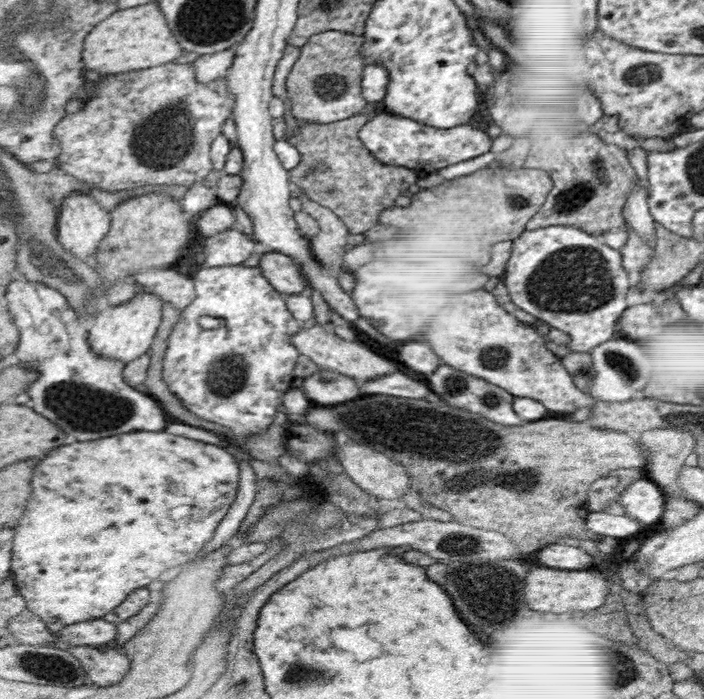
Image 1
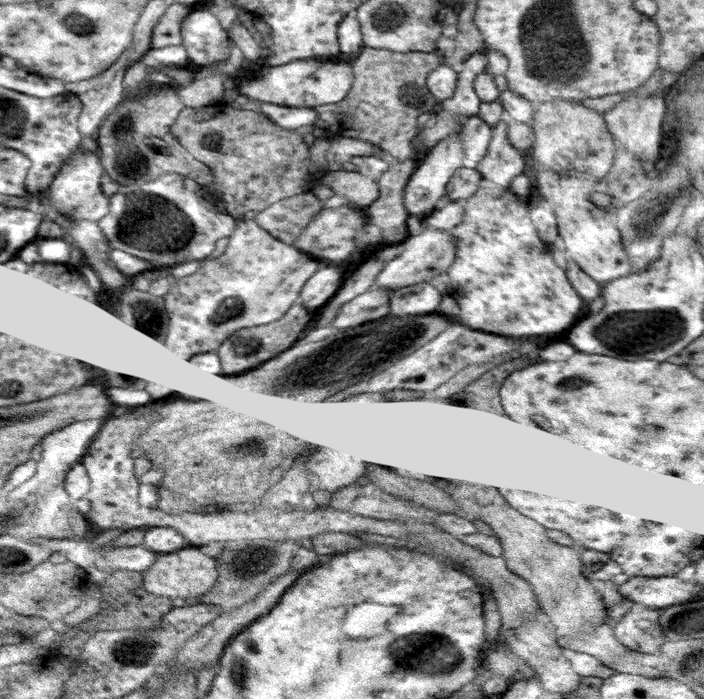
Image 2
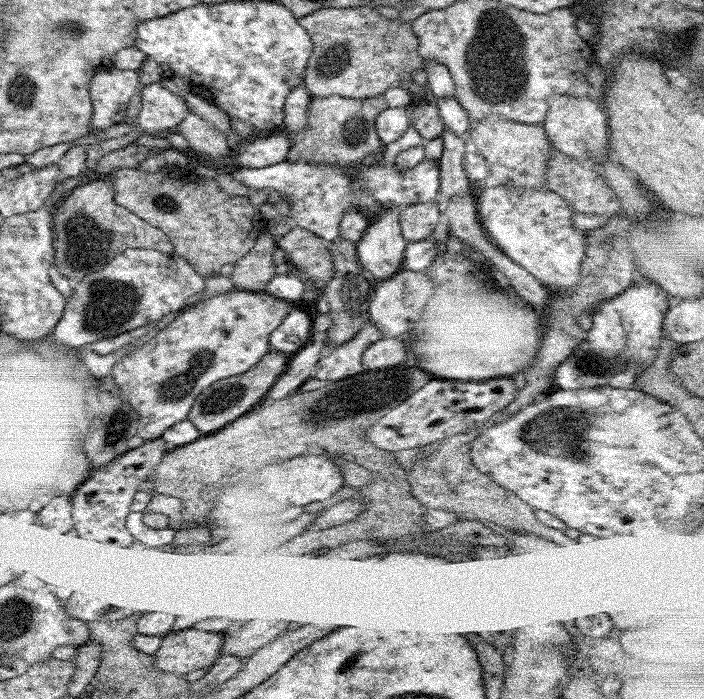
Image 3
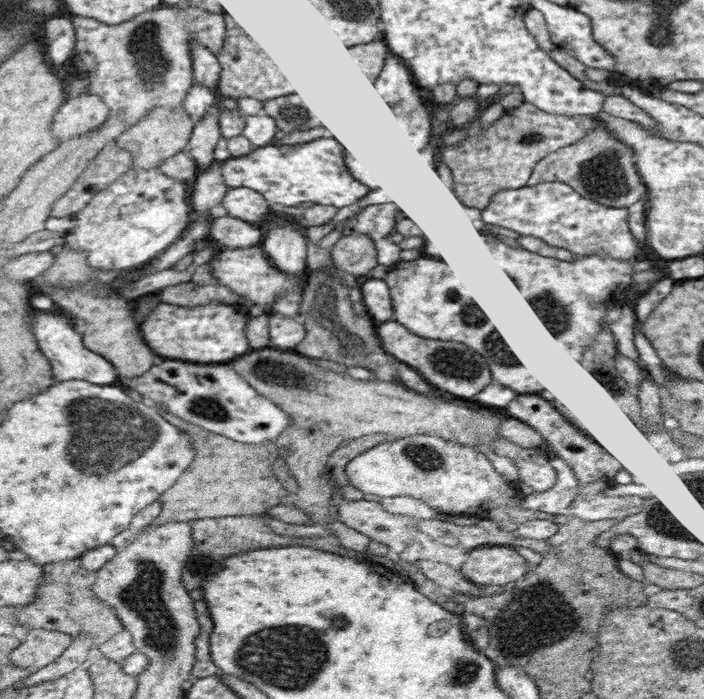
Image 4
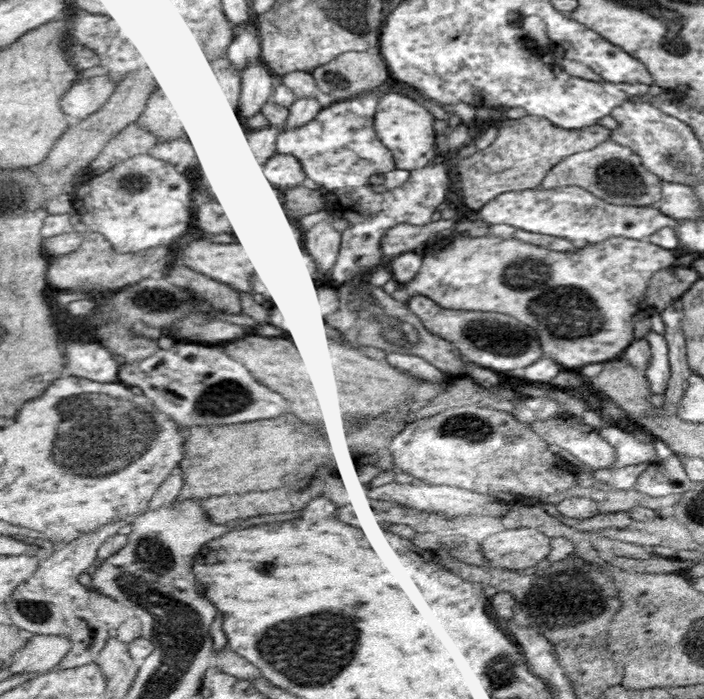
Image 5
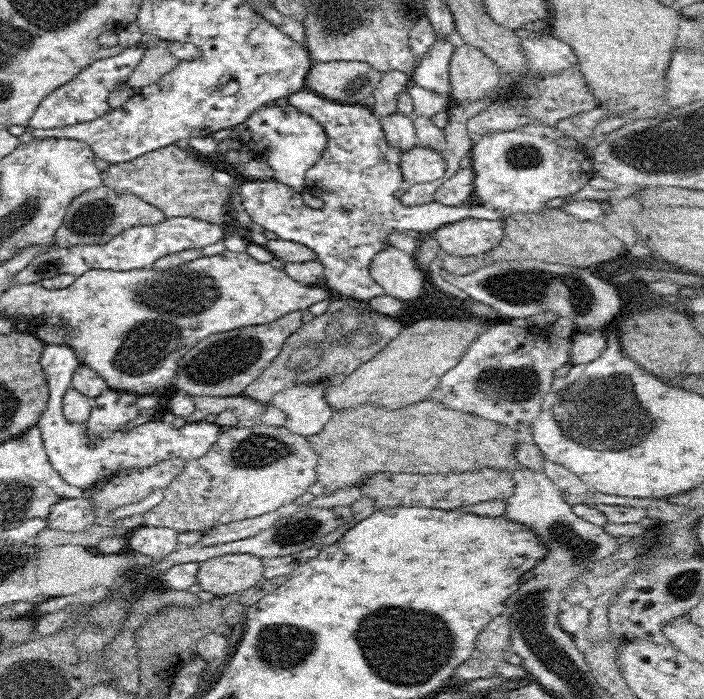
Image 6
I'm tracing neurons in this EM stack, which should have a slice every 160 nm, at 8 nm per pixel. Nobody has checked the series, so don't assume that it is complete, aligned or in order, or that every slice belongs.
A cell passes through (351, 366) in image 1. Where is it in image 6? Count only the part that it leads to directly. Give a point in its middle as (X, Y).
(474, 237)

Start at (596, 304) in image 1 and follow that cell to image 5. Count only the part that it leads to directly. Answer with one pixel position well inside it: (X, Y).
(574, 213)

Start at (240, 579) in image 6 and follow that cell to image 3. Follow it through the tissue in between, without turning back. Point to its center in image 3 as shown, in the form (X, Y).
(189, 650)

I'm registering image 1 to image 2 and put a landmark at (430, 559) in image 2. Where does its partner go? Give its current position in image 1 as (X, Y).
(306, 583)

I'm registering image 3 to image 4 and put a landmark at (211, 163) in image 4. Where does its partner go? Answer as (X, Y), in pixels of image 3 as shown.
(439, 163)

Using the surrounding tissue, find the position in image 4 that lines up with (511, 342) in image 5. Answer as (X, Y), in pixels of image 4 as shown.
(475, 365)

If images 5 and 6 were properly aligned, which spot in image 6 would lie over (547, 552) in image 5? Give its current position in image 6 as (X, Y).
(195, 579)

